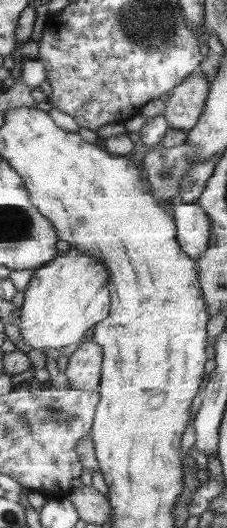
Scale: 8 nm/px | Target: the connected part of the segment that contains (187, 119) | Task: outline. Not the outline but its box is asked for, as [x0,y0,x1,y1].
[164,69,210,132]

